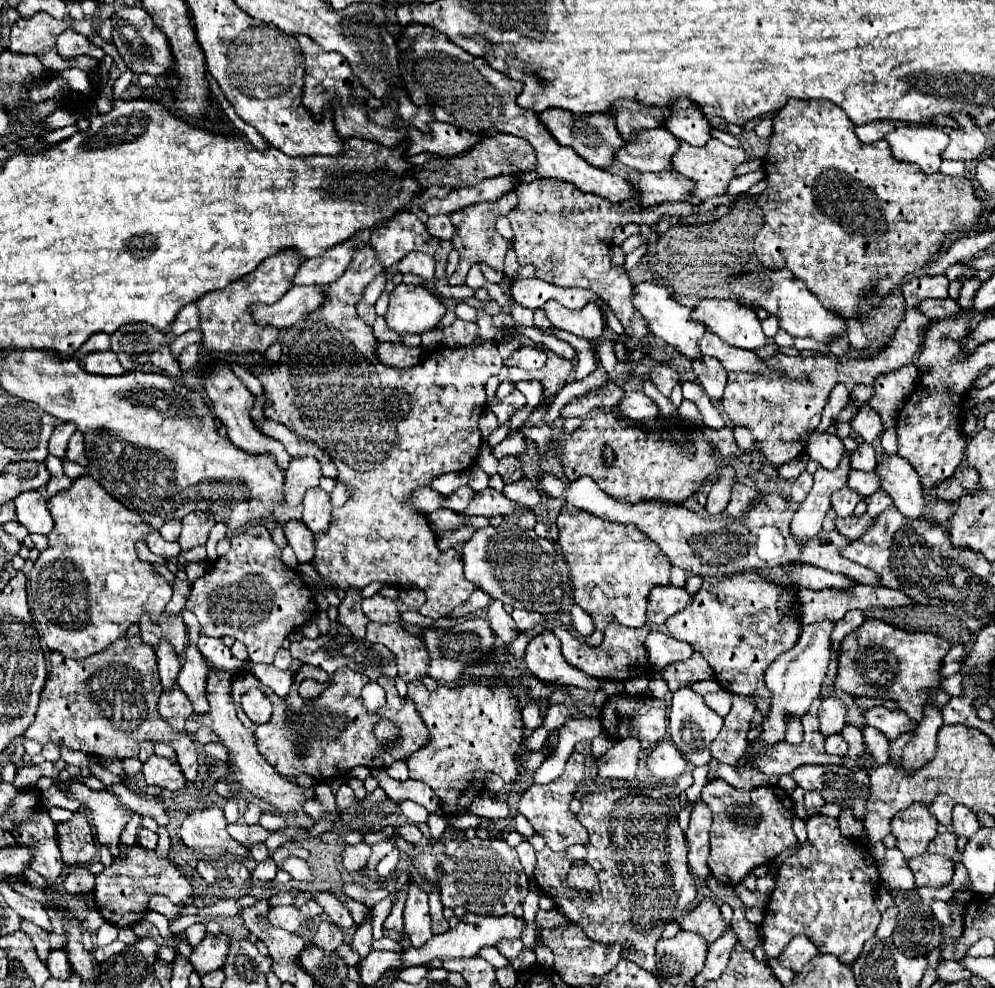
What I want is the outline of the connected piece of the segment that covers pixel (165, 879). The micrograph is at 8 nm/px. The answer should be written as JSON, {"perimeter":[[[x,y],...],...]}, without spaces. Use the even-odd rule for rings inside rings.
{"perimeter":[[[141,846],[127,848],[121,860],[113,860],[109,868],[97,874],[95,886],[97,910],[107,922],[119,928],[131,926],[143,918],[151,894],[163,894],[173,904],[187,904],[195,896],[195,888],[191,886],[191,878],[181,876],[181,872],[171,864],[169,858],[159,858],[155,850],[145,850]]]}

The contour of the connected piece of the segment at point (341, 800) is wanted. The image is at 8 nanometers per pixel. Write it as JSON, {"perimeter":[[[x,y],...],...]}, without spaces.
{"perimeter":[[[341,784],[339,792],[335,794],[335,800],[337,800],[339,810],[347,810],[355,802],[355,794],[353,794],[353,790],[347,784]]]}

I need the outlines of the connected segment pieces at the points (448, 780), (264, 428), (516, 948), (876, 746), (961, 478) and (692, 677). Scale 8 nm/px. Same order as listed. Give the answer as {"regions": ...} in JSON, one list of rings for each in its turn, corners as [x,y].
{"regions":[[[[489,678],[489,682],[469,682],[461,688],[447,688],[439,686],[435,692],[427,690],[421,680],[414,680],[408,683],[407,696],[415,702],[425,726],[431,732],[429,746],[417,750],[409,760],[409,778],[425,782],[439,798],[441,798],[441,810],[445,816],[465,814],[471,806],[471,802],[485,790],[485,780],[489,774],[499,774],[505,782],[515,782],[519,776],[519,764],[515,762],[523,736],[525,726],[519,714],[519,704],[513,688],[501,678]]],[[[263,418],[261,422],[255,422],[255,426],[265,436],[269,436],[273,440],[279,440],[285,446],[285,450],[289,452],[291,458],[299,458],[299,456],[313,456],[313,458],[317,458],[321,462],[321,466],[323,466],[323,476],[337,480],[337,468],[335,468],[335,464],[325,454],[325,450],[321,450],[315,442],[305,440],[305,438],[297,436],[295,432],[291,432],[287,426],[277,424],[273,420],[267,420],[267,418]]],[[[505,940],[505,942],[499,942],[497,950],[499,950],[507,960],[511,960],[511,958],[517,958],[517,956],[521,954],[523,942],[521,942],[521,940]]],[[[867,726],[863,730],[863,738],[865,738],[865,744],[867,744],[867,752],[869,756],[863,758],[863,764],[869,766],[871,770],[875,770],[877,766],[881,766],[883,762],[889,760],[889,740],[885,738],[883,732]]],[[[965,468],[965,472],[955,472],[943,484],[935,488],[935,494],[943,502],[957,502],[963,494],[973,494],[979,486],[979,474],[973,468]]],[[[694,652],[688,660],[681,660],[661,668],[663,678],[671,682],[671,692],[679,690],[681,686],[709,680],[714,676],[713,669],[699,652]]]]}

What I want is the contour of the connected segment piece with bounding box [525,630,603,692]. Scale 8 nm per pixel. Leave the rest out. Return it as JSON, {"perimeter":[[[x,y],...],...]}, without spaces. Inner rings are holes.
{"perimeter":[[[545,630],[537,638],[533,638],[525,652],[525,662],[535,678],[543,682],[557,682],[561,686],[577,686],[589,692],[601,690],[601,680],[591,678],[589,674],[583,674],[581,670],[575,670],[563,654],[561,654],[561,642],[551,632]]]}

